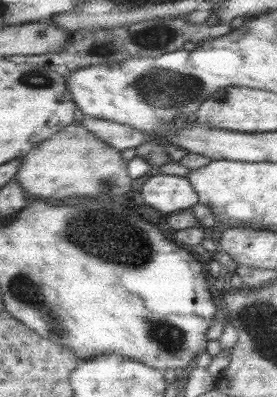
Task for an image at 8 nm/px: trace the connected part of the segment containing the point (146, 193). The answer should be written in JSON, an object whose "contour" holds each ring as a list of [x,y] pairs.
{"contour":[[[158,173],[143,182],[140,196],[148,208],[169,215],[188,210],[198,202],[197,195],[185,177]]]}

